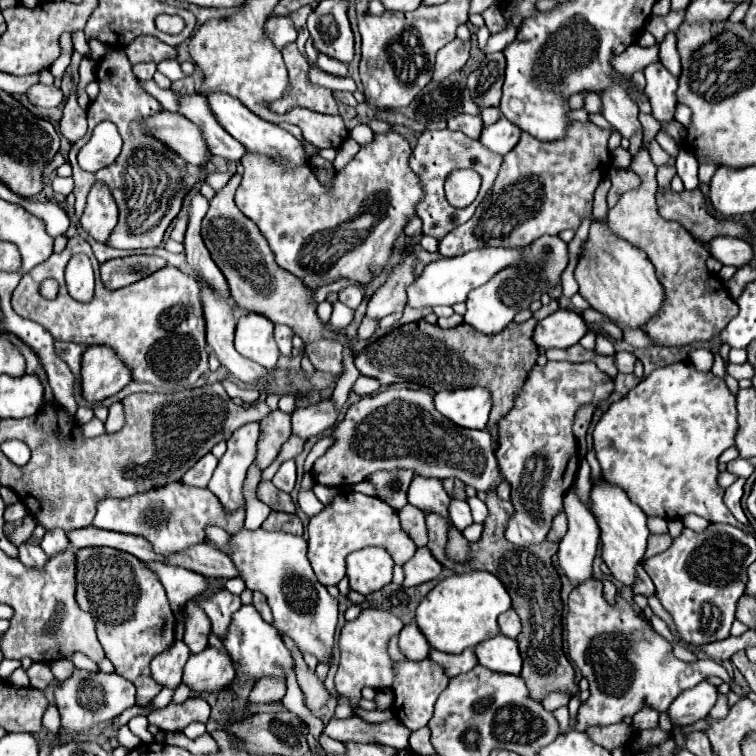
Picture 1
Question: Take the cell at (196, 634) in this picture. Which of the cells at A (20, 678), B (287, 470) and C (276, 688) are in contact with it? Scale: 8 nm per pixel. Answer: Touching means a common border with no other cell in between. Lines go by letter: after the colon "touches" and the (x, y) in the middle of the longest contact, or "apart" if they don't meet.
A: apart
B: apart
C: apart

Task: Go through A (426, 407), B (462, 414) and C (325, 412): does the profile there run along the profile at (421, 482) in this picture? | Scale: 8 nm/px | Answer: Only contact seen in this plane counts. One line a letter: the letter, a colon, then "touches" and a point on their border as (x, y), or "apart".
A: touches (429, 476)
B: apart
C: apart

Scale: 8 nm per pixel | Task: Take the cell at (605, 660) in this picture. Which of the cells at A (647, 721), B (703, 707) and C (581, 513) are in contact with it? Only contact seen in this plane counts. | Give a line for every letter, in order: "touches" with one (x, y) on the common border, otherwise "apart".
A: touches (646, 707)
B: touches (683, 691)
C: touches (583, 582)

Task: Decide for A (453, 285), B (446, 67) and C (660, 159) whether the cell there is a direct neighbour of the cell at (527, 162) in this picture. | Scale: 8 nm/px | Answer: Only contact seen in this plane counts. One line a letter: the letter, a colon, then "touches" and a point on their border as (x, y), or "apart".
A: touches (484, 247)
B: apart
C: apart

